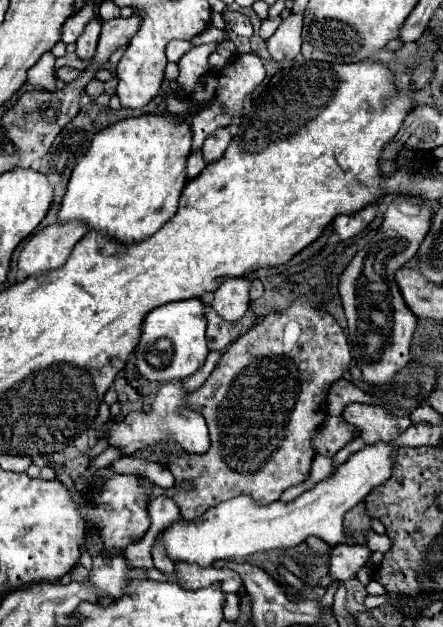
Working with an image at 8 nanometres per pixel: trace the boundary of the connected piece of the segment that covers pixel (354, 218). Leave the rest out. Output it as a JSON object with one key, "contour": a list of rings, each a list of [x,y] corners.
{"contour":[[[378,204],[368,206],[368,208],[360,210],[360,212],[352,214],[352,216],[338,216],[334,220],[334,232],[336,232],[338,240],[344,242],[344,240],[350,240],[352,236],[356,236],[358,232],[362,232],[374,220],[376,210],[378,210]]]}

